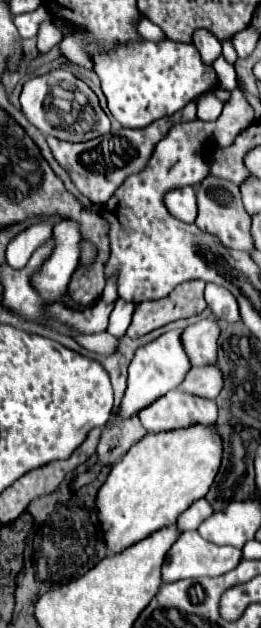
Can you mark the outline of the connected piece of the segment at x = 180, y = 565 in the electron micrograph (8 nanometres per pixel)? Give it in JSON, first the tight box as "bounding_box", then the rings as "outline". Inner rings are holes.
{"bounding_box":[162,531,242,583],"outline":[[[186,531],[170,549],[168,559],[162,567],[162,579],[164,583],[172,583],[176,579],[186,579],[186,577],[218,577],[232,571],[240,563],[240,559],[242,559],[242,549],[228,545],[220,547],[202,539],[198,531]]]}

